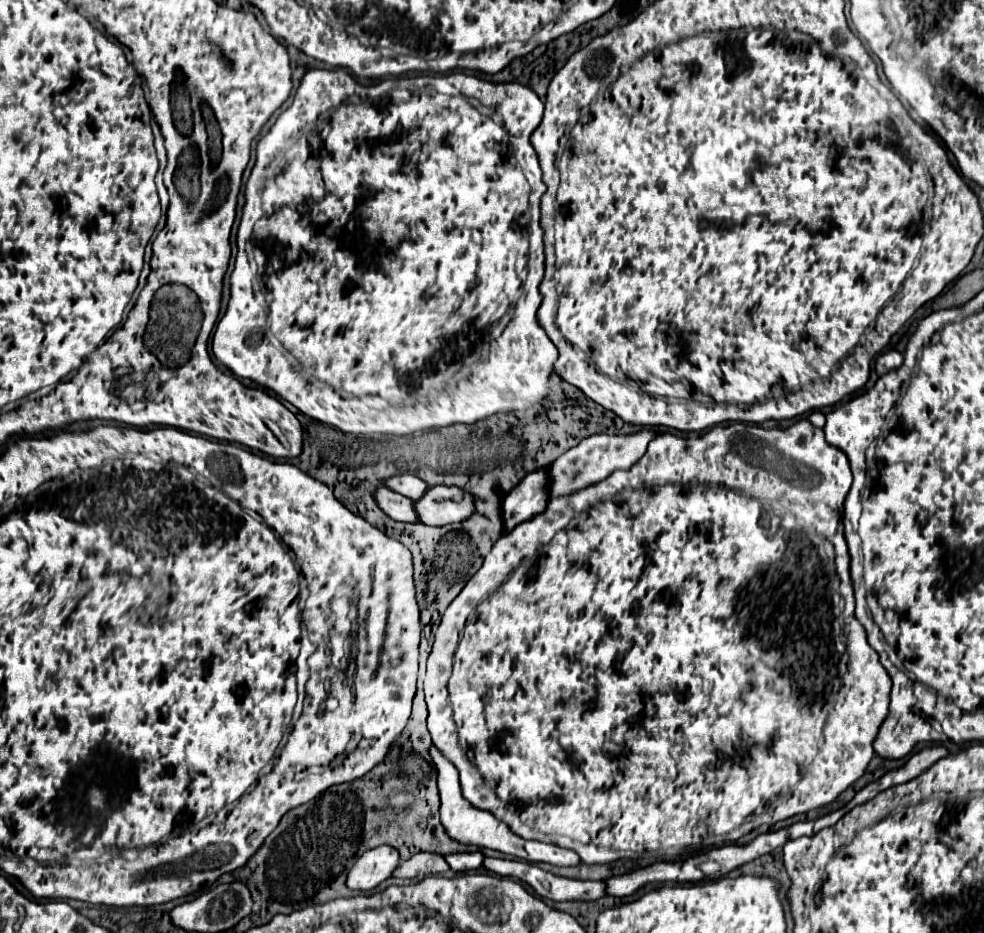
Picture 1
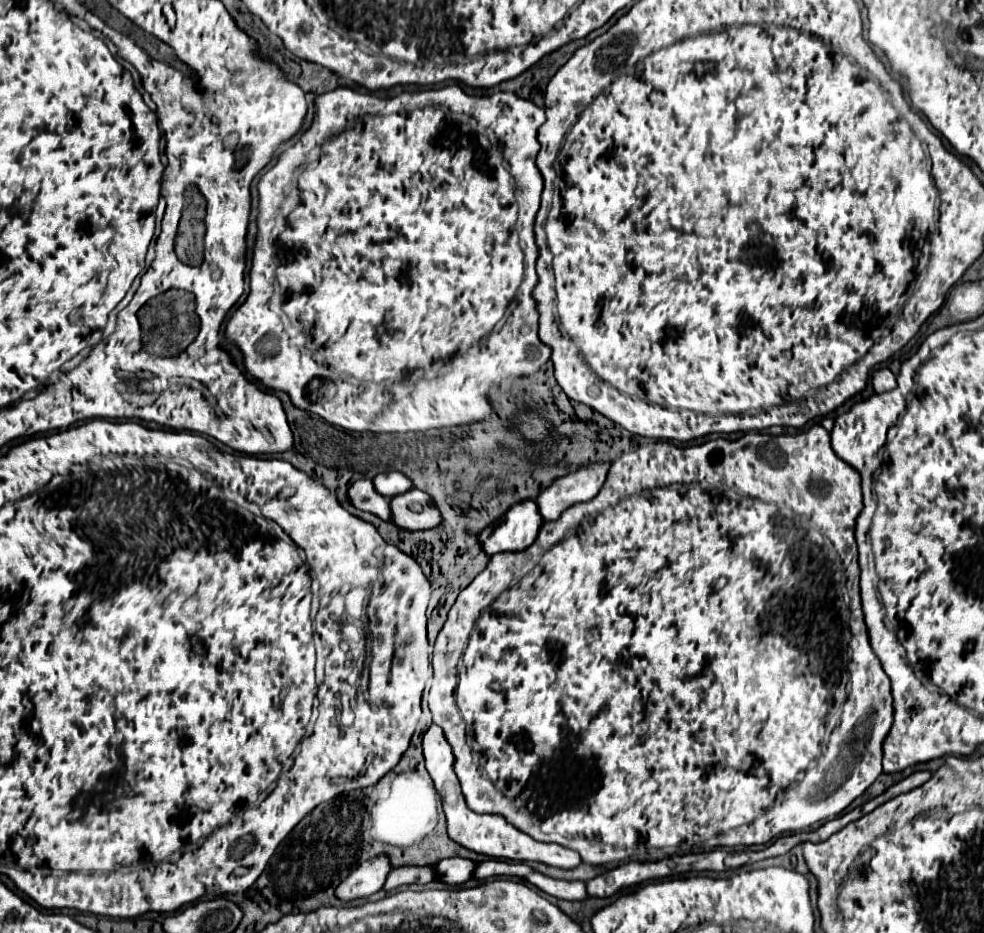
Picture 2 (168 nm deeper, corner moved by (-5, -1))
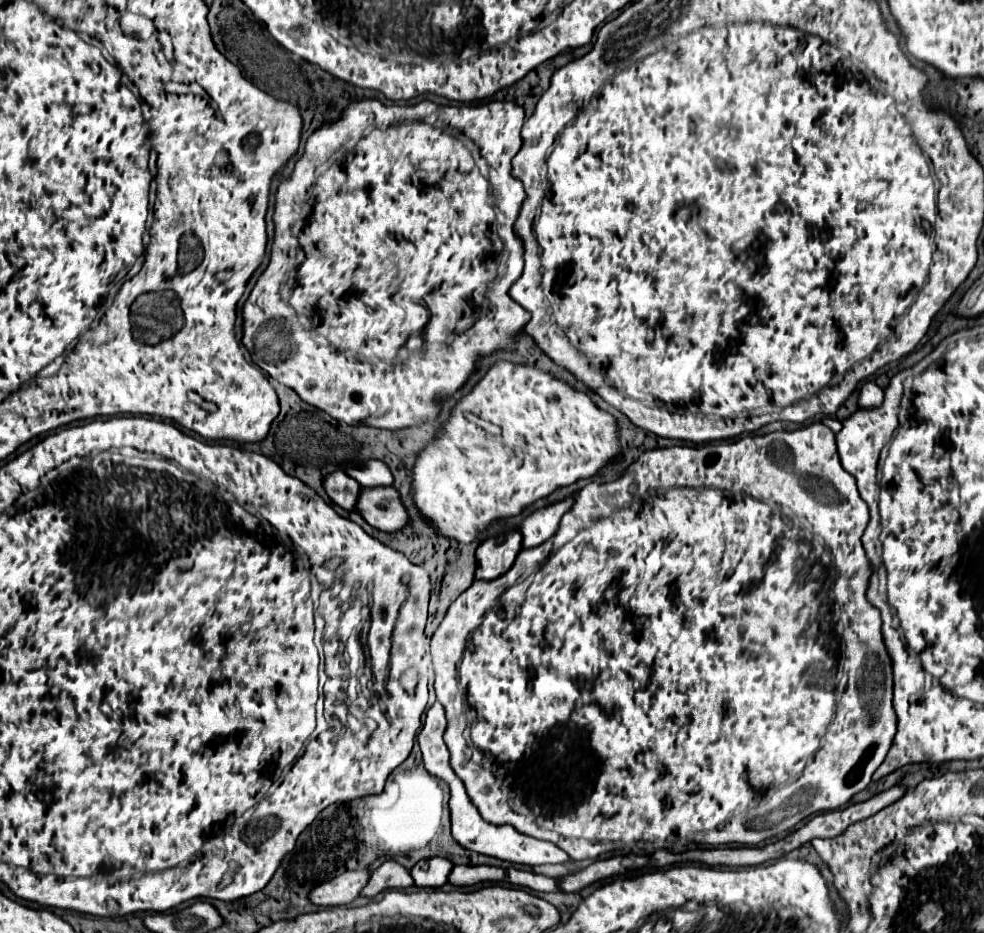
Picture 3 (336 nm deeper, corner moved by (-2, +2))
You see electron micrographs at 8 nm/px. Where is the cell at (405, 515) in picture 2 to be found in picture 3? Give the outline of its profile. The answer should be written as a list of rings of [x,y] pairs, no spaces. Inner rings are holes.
[[[391,486],[361,488],[355,512],[383,532],[397,532],[407,524],[407,512]]]

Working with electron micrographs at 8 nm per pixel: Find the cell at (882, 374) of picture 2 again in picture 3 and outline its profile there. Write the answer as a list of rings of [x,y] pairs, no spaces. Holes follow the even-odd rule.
[[[865,382],[859,394],[859,408],[861,410],[879,408],[881,402],[883,402],[883,390],[875,382]]]

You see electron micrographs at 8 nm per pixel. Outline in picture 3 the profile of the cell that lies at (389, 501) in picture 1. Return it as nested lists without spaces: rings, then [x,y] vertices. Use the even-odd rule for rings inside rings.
[[[337,470],[331,472],[323,478],[323,488],[327,492],[327,496],[341,508],[345,510],[353,510],[355,508],[355,500],[359,496],[359,484],[355,484],[355,480],[351,480],[345,472]]]

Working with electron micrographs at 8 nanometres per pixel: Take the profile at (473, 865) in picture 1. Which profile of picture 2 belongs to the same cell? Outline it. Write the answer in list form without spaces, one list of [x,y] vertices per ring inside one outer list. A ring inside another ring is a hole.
[[[450,857],[438,863],[438,877],[450,885],[460,885],[472,879],[474,869],[476,869],[474,861],[462,857]]]

